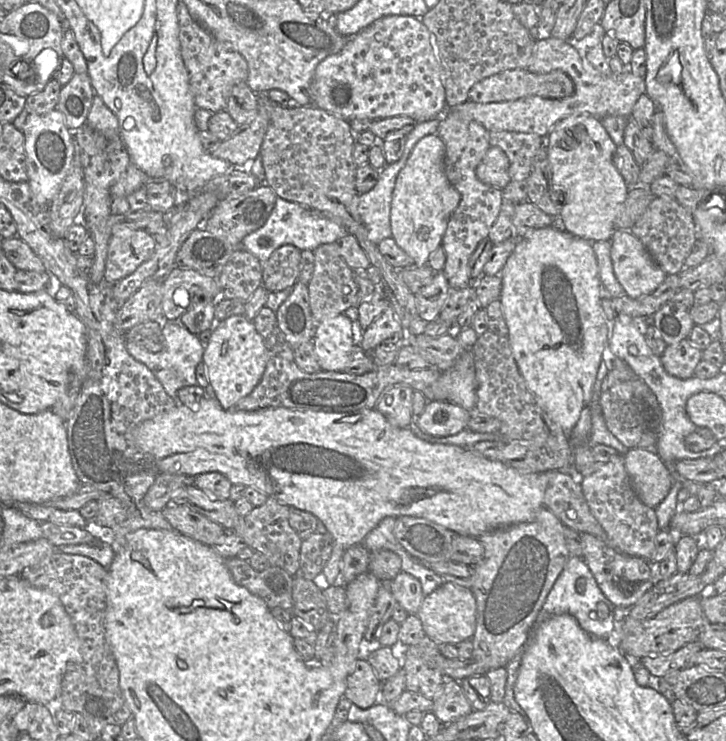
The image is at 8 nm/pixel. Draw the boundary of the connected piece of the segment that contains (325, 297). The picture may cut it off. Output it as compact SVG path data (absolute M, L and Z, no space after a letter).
M335 243L318 246L314 251L314 271L308 283L310 309L316 323L344 313L357 304L358 286L351 269L341 257Z

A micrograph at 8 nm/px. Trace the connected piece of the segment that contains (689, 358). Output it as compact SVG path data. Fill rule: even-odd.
M685 338L676 344L667 345L661 362L670 375L688 379L695 375L695 368L703 359L702 351L689 338Z

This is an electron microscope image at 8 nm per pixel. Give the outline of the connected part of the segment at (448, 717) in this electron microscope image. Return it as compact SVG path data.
M453 678L445 679L432 700L432 712L442 724L448 724L474 710L464 695L460 682Z

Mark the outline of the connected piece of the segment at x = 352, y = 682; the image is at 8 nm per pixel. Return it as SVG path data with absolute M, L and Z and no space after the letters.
M364 658L356 660L353 672L347 677L344 696L361 709L367 709L380 700L382 682L371 664Z

